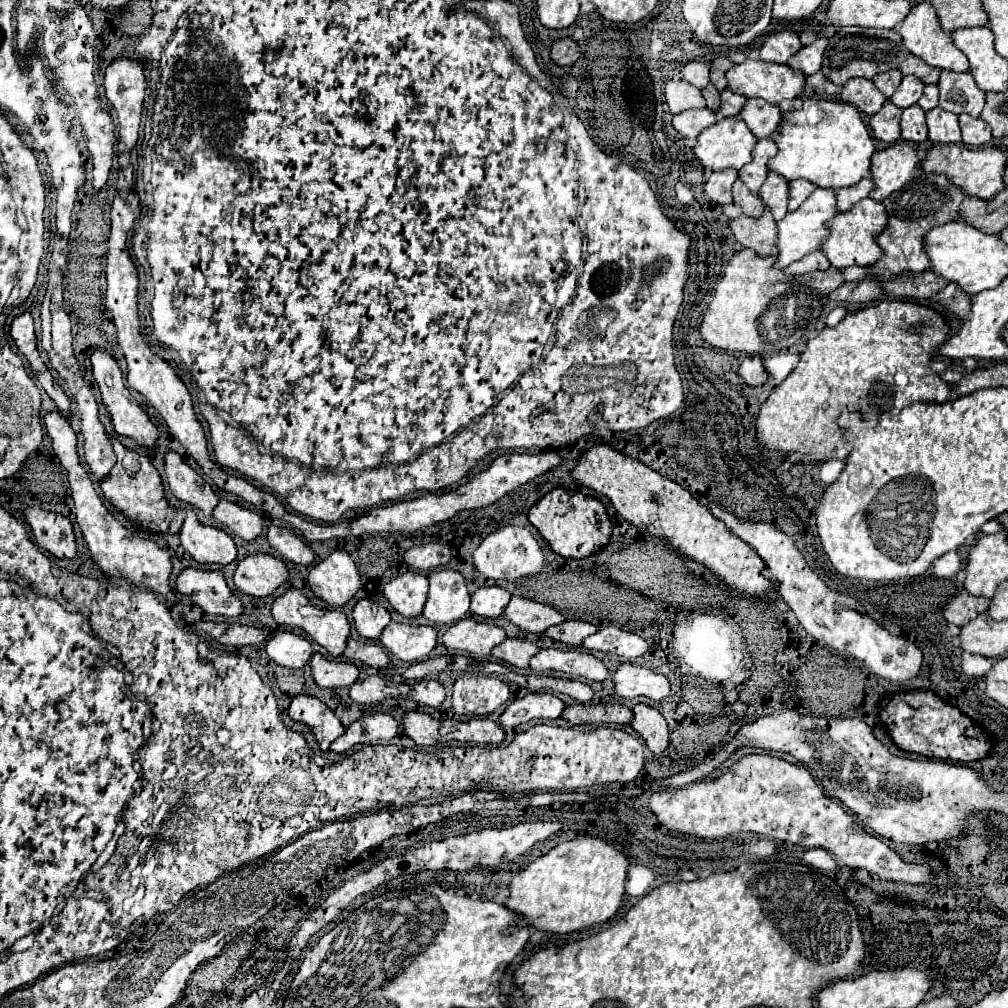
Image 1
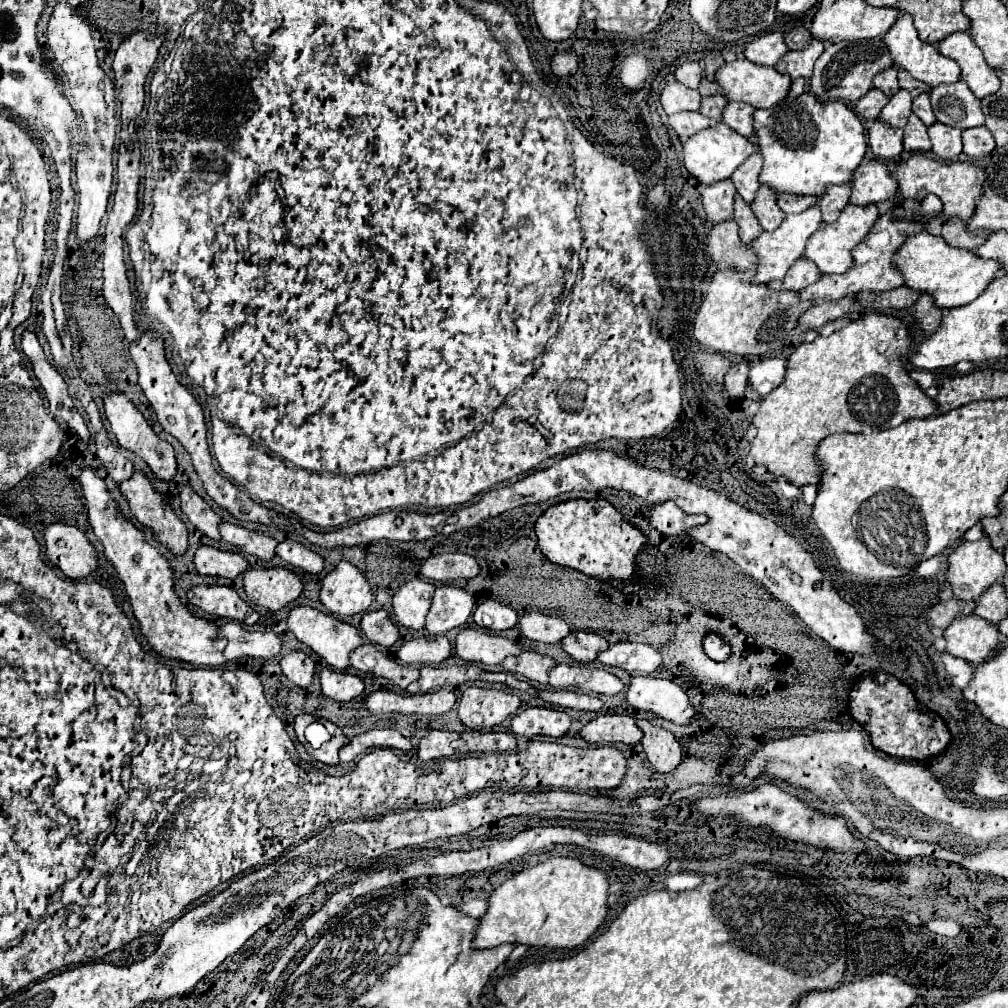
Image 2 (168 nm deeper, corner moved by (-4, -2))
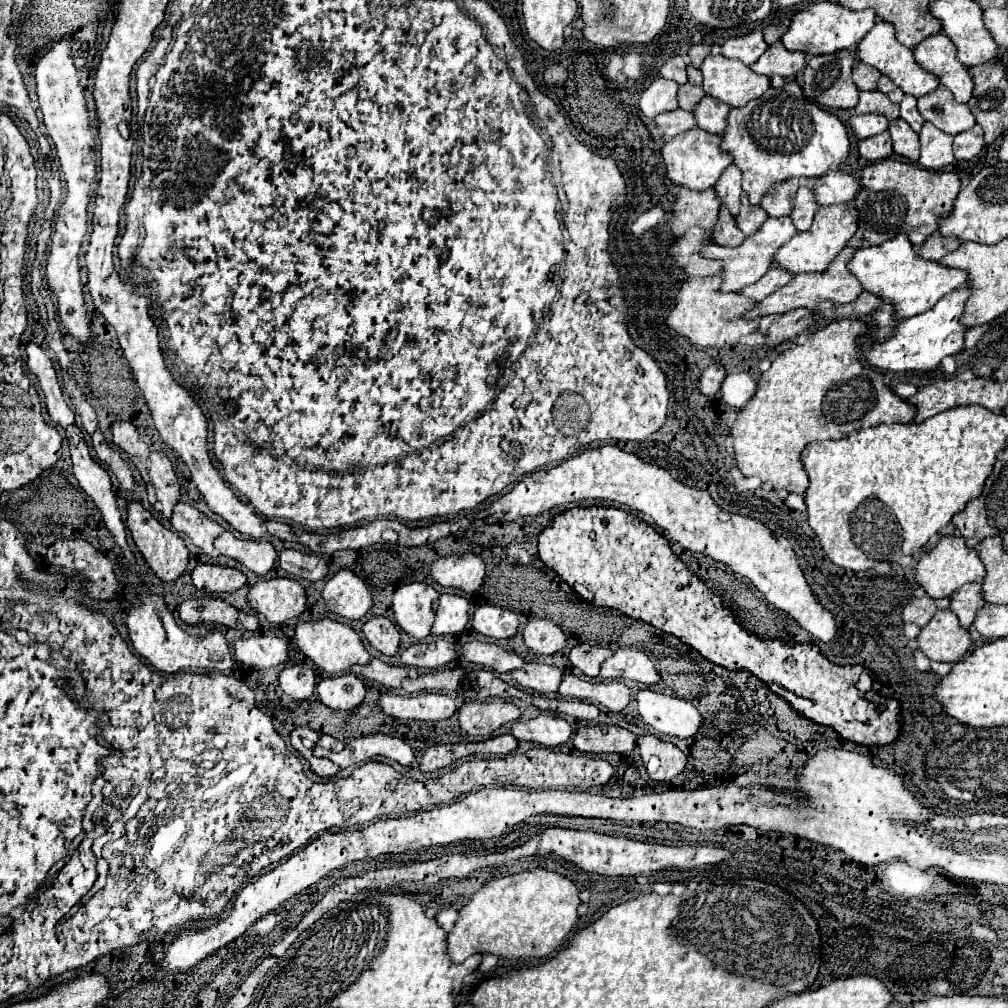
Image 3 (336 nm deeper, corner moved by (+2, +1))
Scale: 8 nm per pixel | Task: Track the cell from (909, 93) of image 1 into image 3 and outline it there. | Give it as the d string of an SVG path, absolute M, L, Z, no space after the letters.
M852 115L850 119L850 125L856 133L858 139L866 139L866 137L872 137L872 135L878 135L882 131L888 129L888 119L884 115Z

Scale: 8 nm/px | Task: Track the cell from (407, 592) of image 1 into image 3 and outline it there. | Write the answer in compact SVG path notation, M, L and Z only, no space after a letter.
M426 583L400 585L392 599L392 611L398 625L412 639L426 639L434 623L434 611L438 603L438 591Z

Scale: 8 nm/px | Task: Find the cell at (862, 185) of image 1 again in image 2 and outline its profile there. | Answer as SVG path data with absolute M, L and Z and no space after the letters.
M844 184L844 186L828 186L828 190L820 196L818 200L818 206L822 210L822 220L824 222L834 222L842 208L848 204L848 196L850 196L850 186Z

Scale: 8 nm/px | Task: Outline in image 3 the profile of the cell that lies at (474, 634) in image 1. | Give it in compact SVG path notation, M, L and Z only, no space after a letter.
M470 637L466 643L462 643L460 655L470 663L476 663L480 667L486 667L498 673L508 673L524 665L524 659L518 657L514 651L506 651L504 647L482 641L480 637Z

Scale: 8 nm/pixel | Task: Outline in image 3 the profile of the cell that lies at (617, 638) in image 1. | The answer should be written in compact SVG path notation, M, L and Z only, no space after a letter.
M618 649L600 667L600 677L604 679L632 679L644 685L656 683L658 671L648 653L638 649Z

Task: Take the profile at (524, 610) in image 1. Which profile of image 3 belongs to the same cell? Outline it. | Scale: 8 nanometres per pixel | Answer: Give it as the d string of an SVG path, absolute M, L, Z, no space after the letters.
M528 619L524 625L524 643L534 653L552 655L564 647L566 635L550 619Z

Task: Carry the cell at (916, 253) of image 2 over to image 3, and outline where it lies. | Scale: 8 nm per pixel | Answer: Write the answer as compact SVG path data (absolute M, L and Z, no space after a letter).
M896 235L894 239L888 239L882 245L860 249L850 261L850 271L860 279L864 291L892 301L900 319L928 311L944 295L966 285L968 281L968 271L964 269L954 269L938 261L922 259L906 235Z

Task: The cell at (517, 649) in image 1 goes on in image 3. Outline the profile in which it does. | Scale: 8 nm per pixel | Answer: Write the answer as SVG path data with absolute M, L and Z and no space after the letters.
M524 663L524 667L510 671L510 677L528 691L538 691L538 693L556 693L558 691L558 683L562 681L564 671L552 665L544 665L544 663Z

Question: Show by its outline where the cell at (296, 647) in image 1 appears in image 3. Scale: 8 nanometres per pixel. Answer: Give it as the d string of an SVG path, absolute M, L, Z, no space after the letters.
M306 663L288 665L280 671L280 687L286 695L290 695L296 701L304 701L314 693L316 677L314 671Z

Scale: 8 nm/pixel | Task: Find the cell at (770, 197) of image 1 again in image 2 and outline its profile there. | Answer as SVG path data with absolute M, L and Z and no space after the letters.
M760 186L760 190L756 192L756 198L750 206L756 214L756 220L760 222L760 226L764 230L776 230L786 216L776 206L776 194L772 194L772 190L768 186Z

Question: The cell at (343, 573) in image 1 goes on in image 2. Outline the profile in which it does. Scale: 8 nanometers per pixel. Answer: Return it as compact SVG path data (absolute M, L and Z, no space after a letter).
M340 562L322 580L320 600L330 614L352 616L364 612L372 604L374 592L364 574L354 564Z

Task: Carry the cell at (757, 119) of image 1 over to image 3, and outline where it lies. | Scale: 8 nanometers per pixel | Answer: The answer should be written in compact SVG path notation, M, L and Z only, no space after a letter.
M704 97L698 107L694 107L694 117L698 121L698 127L716 135L722 135L728 127L728 113L730 113L730 105L722 103L720 99L714 97Z

